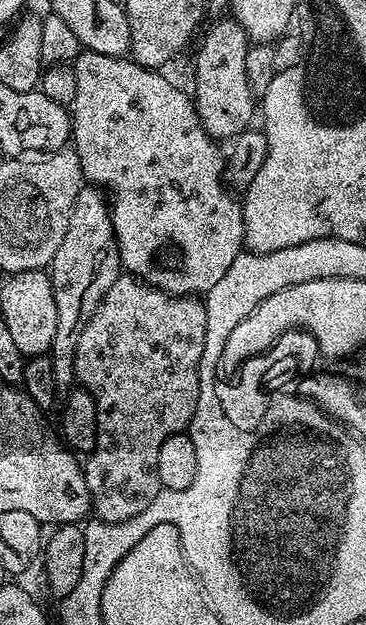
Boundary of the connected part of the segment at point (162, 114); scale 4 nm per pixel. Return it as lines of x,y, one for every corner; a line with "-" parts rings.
85,50
79,52
72,67
76,74
76,98
72,105
72,147
80,158
83,177
91,185
104,190
105,195
109,197
110,217
123,269
134,279
141,280
142,283
148,284
152,288
158,288
162,292
168,292
171,296
198,296
210,292
212,286
216,286
216,282
220,282
220,278
224,278
228,266
232,266
232,262
236,262
236,258
244,251
246,243
242,200
239,197
234,197
237,195
231,191
224,179
226,162
223,149
222,152
218,149
219,141
204,130
204,126
198,118
198,112
194,108
193,99
187,93
185,96
168,77
162,76
166,74
161,71
140,66
133,58
96,54

